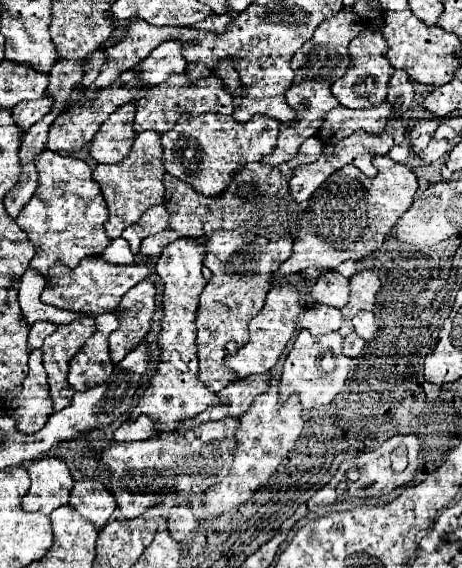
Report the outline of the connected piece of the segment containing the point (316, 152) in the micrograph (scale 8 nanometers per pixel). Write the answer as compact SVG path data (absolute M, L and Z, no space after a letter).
M308 137L304 143L302 143L302 149L300 151L306 151L306 153L300 153L298 155L298 159L296 159L296 163L300 163L300 167L302 165L308 165L308 163L314 163L320 155L322 155L322 141L318 139L318 137Z

